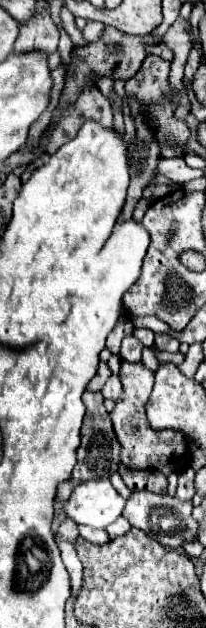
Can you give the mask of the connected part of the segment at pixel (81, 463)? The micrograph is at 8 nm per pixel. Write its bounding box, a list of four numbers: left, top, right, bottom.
[57,392,121,502]

